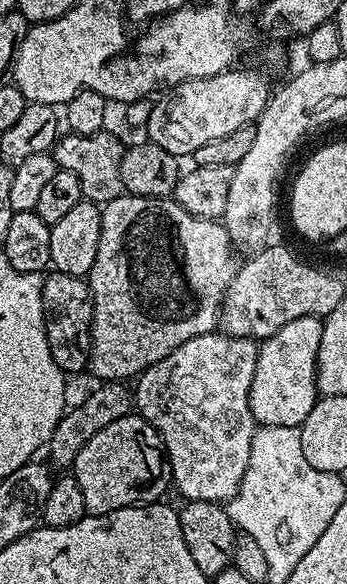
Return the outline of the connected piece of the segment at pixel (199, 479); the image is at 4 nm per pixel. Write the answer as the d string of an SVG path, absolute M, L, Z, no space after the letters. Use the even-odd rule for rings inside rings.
M218 331L197 335L177 347L165 359L153 363L140 373L133 385L133 405L159 433L167 461L171 464L171 480L179 488L184 502L214 501L226 503L241 487L241 479L249 467L249 447L257 428L249 411L249 387L257 367L258 344L250 337L230 337Z

